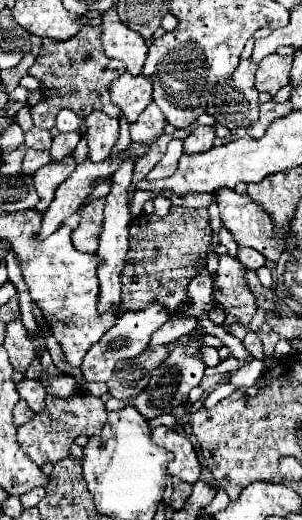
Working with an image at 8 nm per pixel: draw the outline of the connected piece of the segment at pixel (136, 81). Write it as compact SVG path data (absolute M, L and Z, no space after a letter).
M129 73L119 75L109 87L111 103L121 109L123 117L129 123L135 123L137 117L145 111L145 107L153 101L151 91L153 91L153 85L151 81L147 81L147 77L143 75L131 77Z

